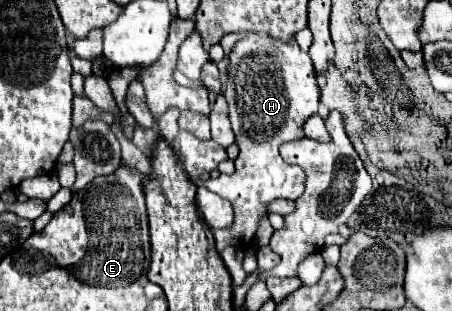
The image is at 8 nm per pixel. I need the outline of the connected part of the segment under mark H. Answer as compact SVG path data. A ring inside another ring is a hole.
M247 34L229 54L229 80L225 84L225 96L229 102L235 144L239 146L239 156L235 158L235 174L205 182L207 190L227 198L235 210L233 226L215 232L219 252L225 246L245 248L253 242L259 218L267 214L267 202L273 198L295 200L303 194L305 174L299 166L291 166L281 158L279 146L283 142L303 138L301 126L311 114L317 112L321 92L315 80L311 58L299 48L295 40L273 42L267 34Z

